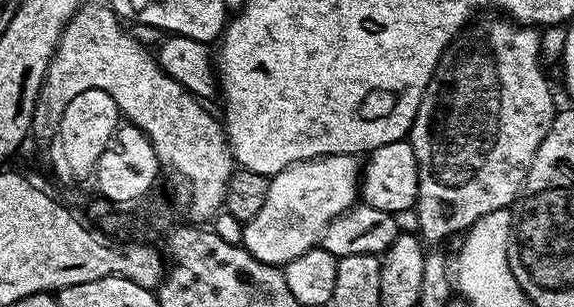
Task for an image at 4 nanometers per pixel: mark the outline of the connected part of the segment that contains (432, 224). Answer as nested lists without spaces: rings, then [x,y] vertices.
[[[480,17],[469,22],[442,53],[432,74],[430,85],[426,85],[422,105],[418,105],[418,113],[414,117],[410,132],[414,157],[418,161],[418,197],[414,216],[416,215],[417,221],[420,222],[419,234],[429,244],[436,243],[439,239],[448,239],[451,235],[459,236],[467,232],[468,228],[473,227],[479,219],[486,217],[486,213],[494,213],[494,209],[511,208],[516,202],[517,195],[524,190],[524,178],[528,176],[538,145],[542,145],[552,124],[552,117],[558,110],[557,104],[552,104],[552,91],[548,88],[548,79],[544,76],[543,69],[540,68],[540,35],[541,32],[537,28],[514,23],[507,17]]]

